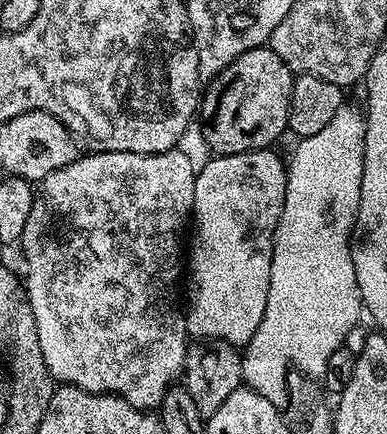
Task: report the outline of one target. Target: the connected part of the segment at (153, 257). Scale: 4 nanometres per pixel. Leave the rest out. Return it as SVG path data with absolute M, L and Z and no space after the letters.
M172 148L166 152L156 152L155 154L135 154L134 152L99 152L90 151L90 156L85 154L78 155L77 159L72 160L67 166L63 166L59 170L55 170L51 174L47 174L45 180L40 181L39 187L36 189L33 197L33 205L31 206L31 214L27 217L27 226L23 226L23 234L19 241L19 249L25 255L25 272L23 271L23 287L25 290L25 298L29 301L33 317L35 318L35 326L39 334L39 350L43 350L43 362L47 362L47 370L53 375L54 381L61 384L70 384L76 388L82 388L88 392L103 392L115 396L122 396L127 402L131 402L131 406L136 408L144 408L146 410L160 409L163 402L164 394L169 388L178 383L179 377L182 375L185 367L185 349L187 347L187 333L185 331L186 313L183 311L183 304L177 301L177 287L183 284L183 248L181 252L181 236L177 232L181 232L185 228L185 223L190 223L193 215L193 199L195 198L195 182L197 181L197 172L191 166L191 161L183 155L178 148Z

